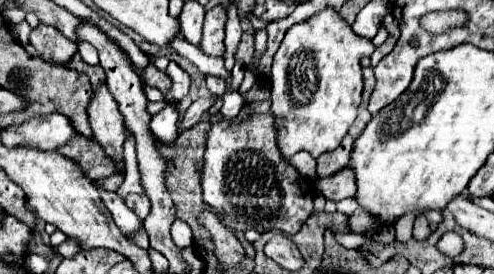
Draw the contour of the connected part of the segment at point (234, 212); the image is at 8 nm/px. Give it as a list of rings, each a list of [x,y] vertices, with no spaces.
[[[270,100],[246,102],[236,118],[210,116],[202,166],[202,196],[210,208],[230,218],[230,224],[224,224],[230,230],[246,232],[254,228],[256,232],[266,232],[266,228],[278,228],[282,232],[298,232],[308,220],[312,214],[312,190],[286,164],[274,144]]]

